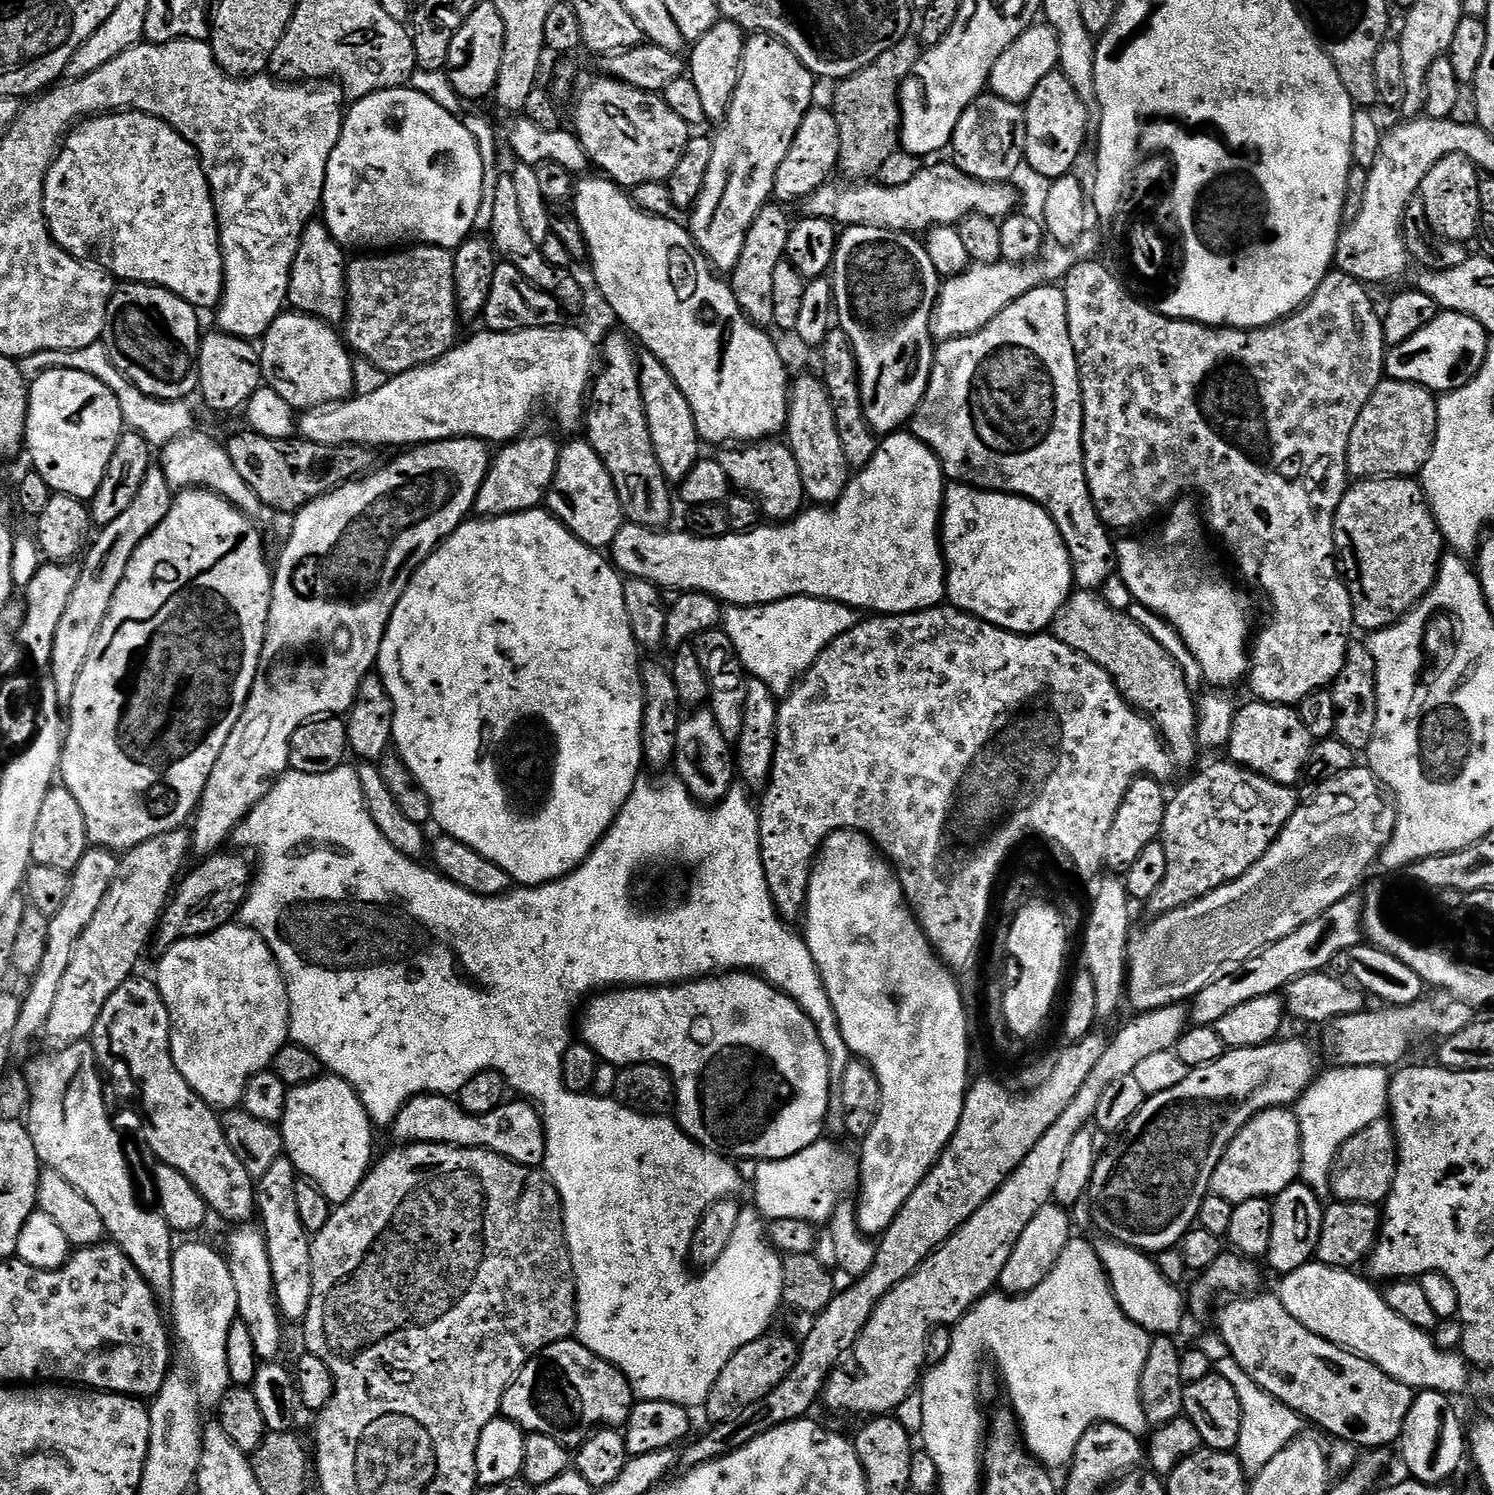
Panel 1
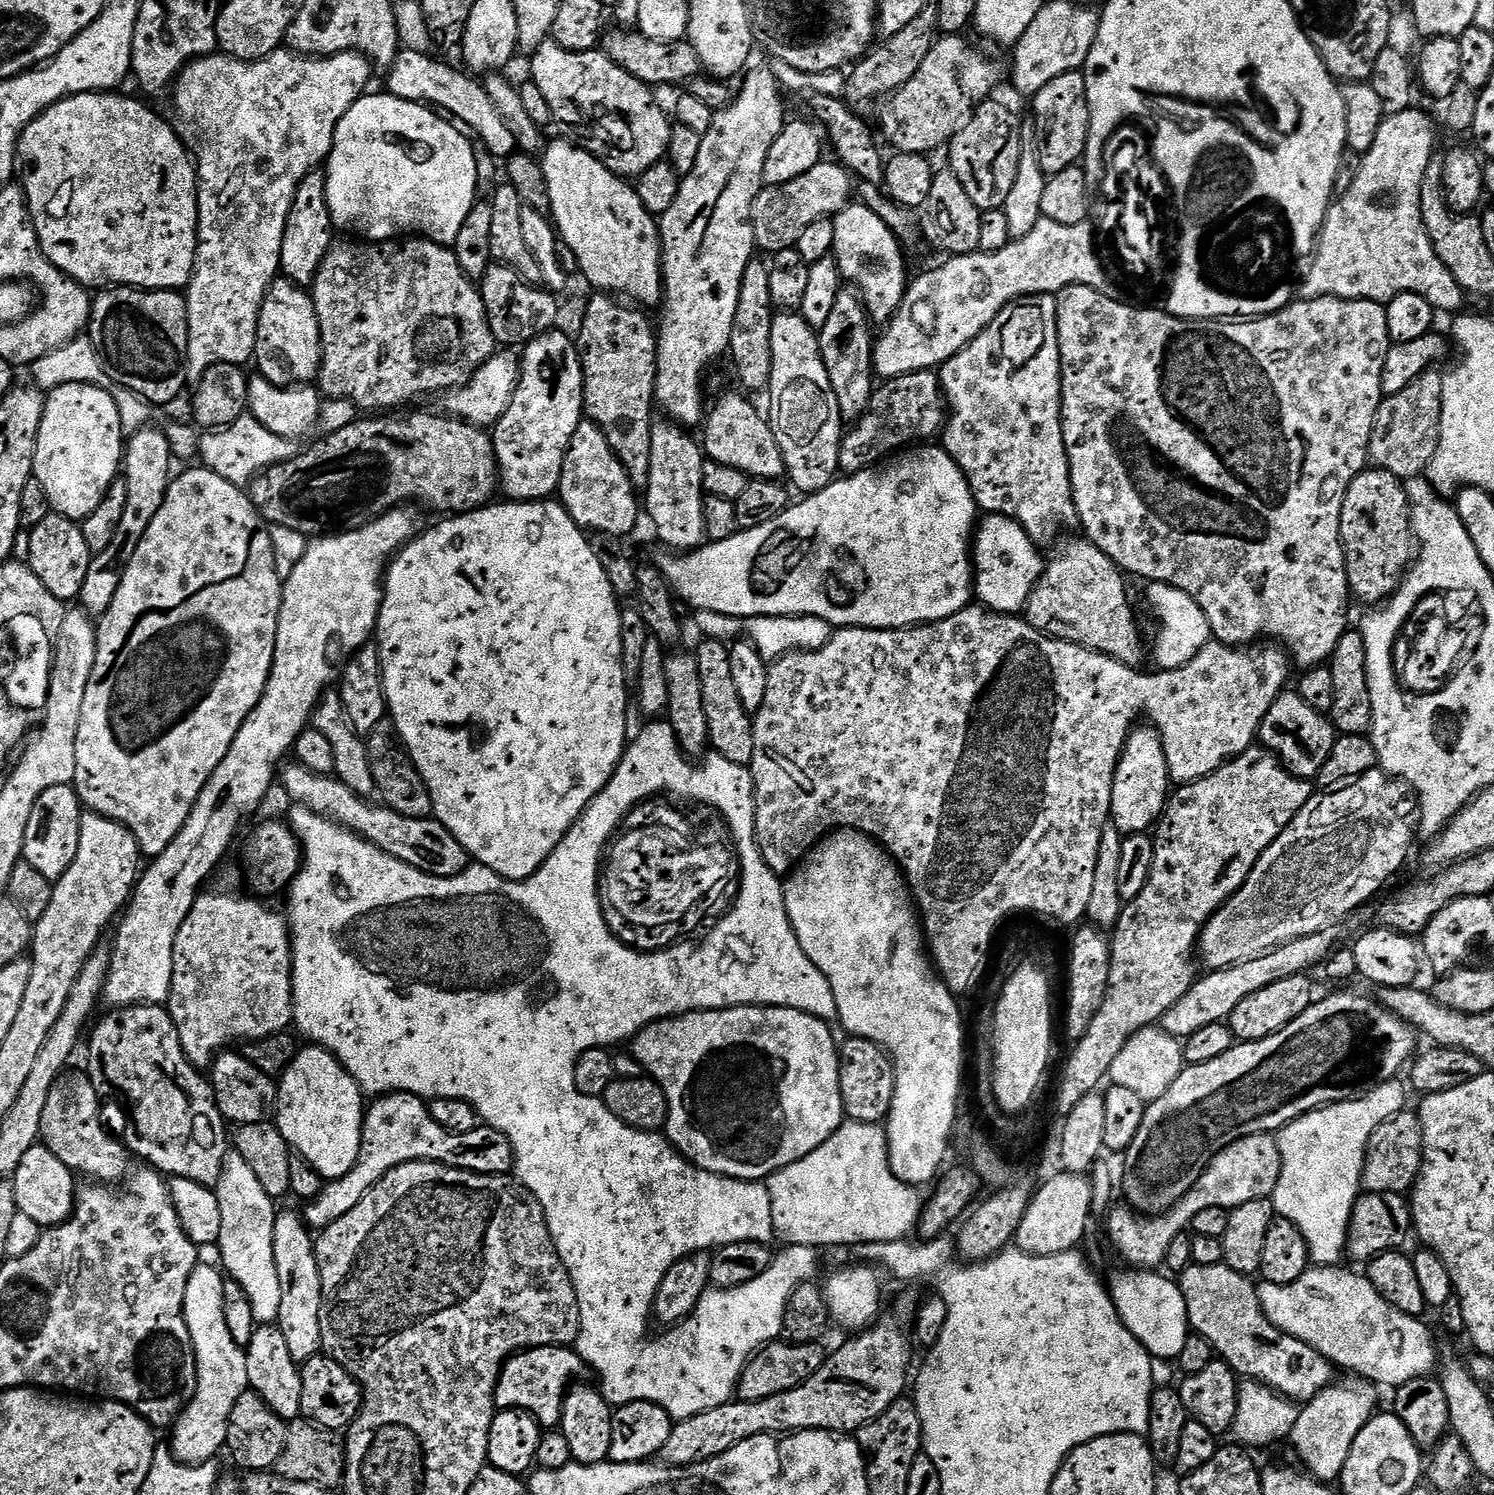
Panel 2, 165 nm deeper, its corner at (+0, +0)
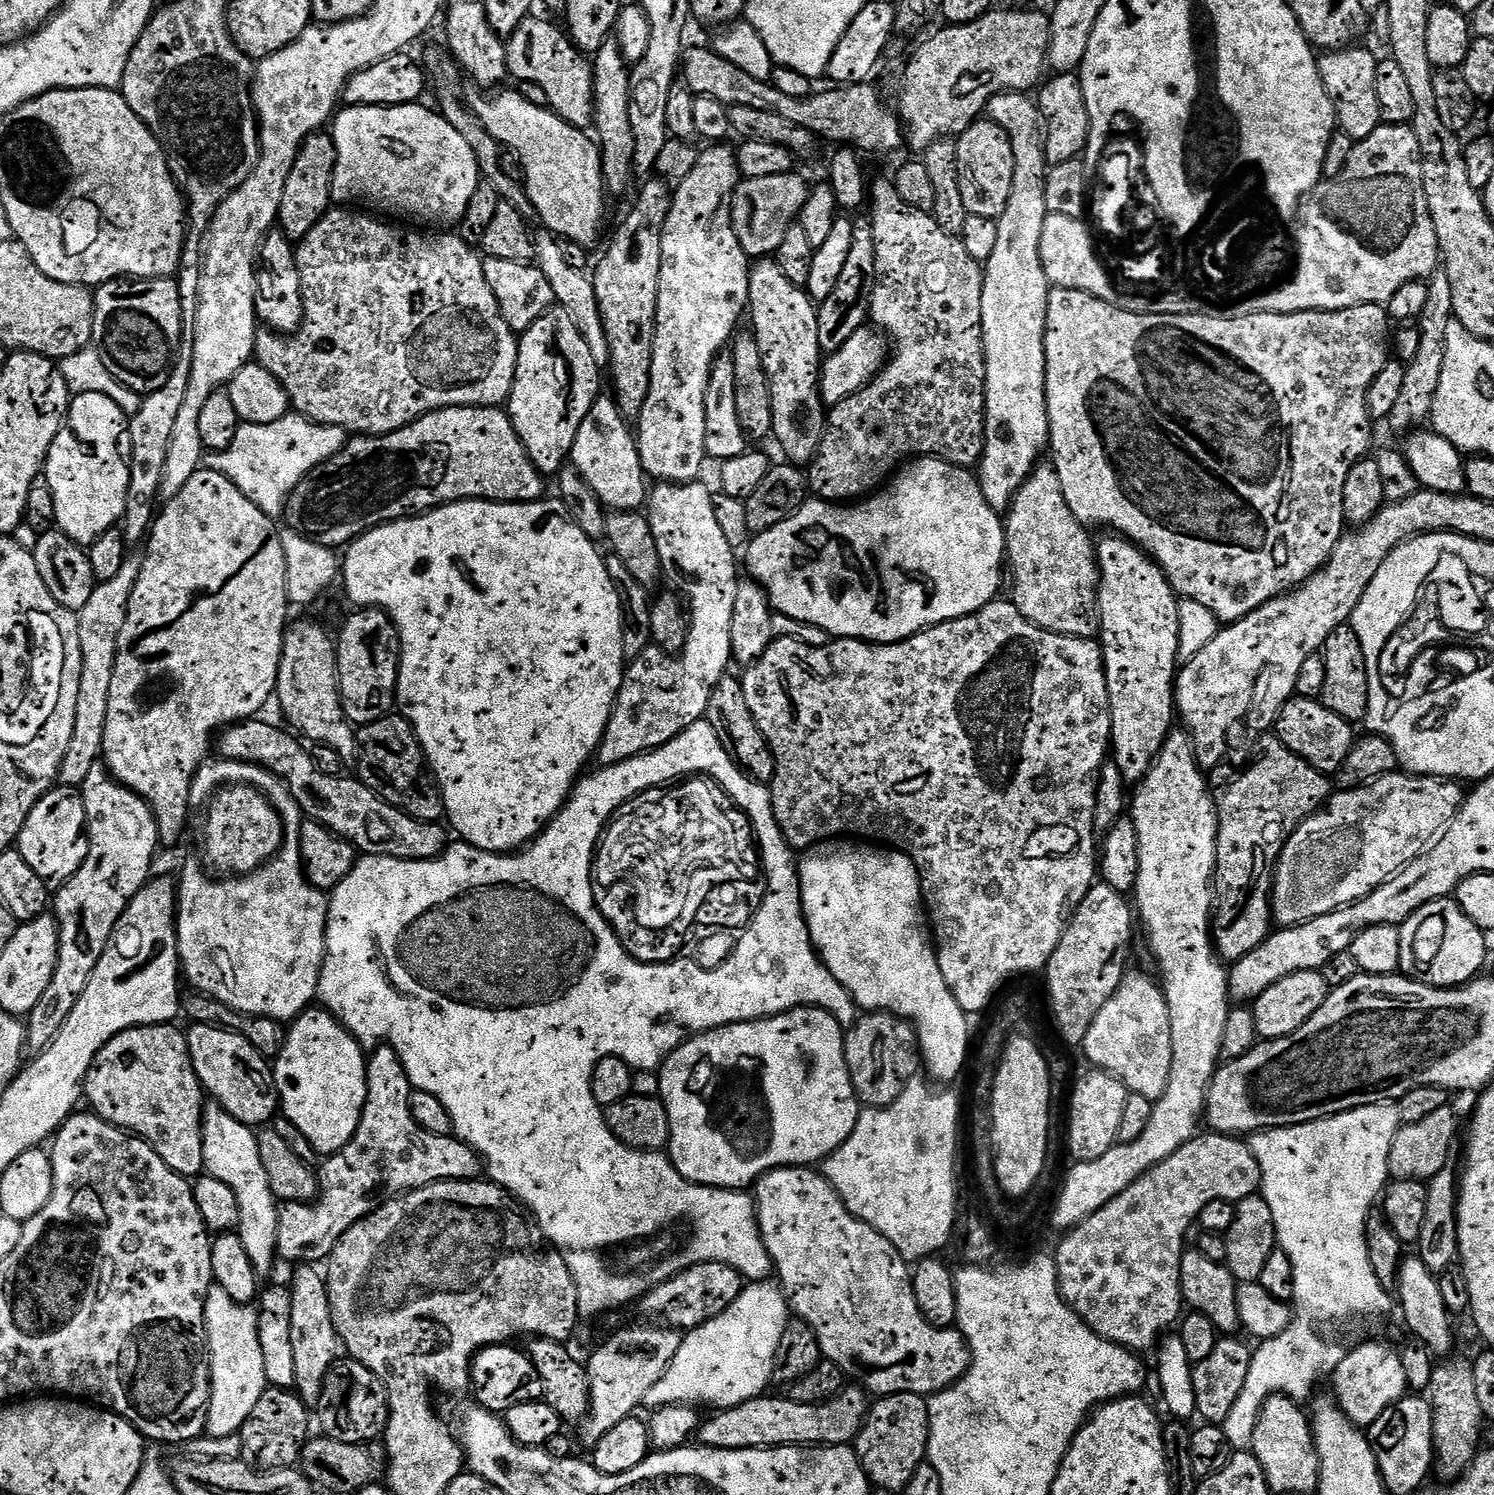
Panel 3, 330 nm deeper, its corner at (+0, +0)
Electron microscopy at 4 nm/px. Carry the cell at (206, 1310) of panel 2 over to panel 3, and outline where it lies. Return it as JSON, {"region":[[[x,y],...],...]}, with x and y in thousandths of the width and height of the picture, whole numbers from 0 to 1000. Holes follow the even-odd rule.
{"region":[[[143,861],[139,864],[137,872],[137,890],[139,892],[138,904],[142,919],[142,932],[139,938],[139,955],[138,956],[140,961],[149,965],[152,961],[157,961],[161,955],[167,948],[170,940],[173,935],[175,935],[177,928],[180,928],[178,922],[178,916],[175,914],[175,900],[173,898],[173,882],[171,875],[169,872],[160,872],[151,866],[151,863]]]}

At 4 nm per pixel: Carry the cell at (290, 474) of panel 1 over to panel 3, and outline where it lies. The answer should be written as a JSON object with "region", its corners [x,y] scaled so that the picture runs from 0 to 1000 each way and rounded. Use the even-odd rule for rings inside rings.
{"region":[[[307,272],[306,273],[295,273],[293,276],[286,276],[284,278],[278,281],[277,283],[267,286],[263,289],[259,289],[258,292],[236,291],[231,297],[230,300],[224,306],[216,309],[216,312],[211,313],[194,330],[193,338],[190,339],[189,347],[193,348],[192,353],[195,355],[202,357],[210,363],[223,368],[230,367],[231,365],[239,361],[244,356],[252,353],[254,351],[262,351],[263,348],[269,348],[274,345],[282,344],[290,340],[295,340],[297,337],[305,337],[307,334],[331,334],[333,337],[355,337],[357,334],[362,334],[365,331],[365,319],[355,309],[355,304],[352,304],[352,300],[347,293],[347,290],[343,284],[343,280],[340,279],[337,272],[315,273],[315,272]]]}

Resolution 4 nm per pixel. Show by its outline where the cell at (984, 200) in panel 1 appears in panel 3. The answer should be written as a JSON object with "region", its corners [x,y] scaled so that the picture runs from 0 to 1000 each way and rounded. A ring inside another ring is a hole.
{"region":[[[532,114],[526,116],[518,116],[516,119],[496,120],[490,133],[490,151],[494,162],[501,173],[514,173],[523,165],[526,154],[533,149],[537,138],[542,128],[537,118]]]}

